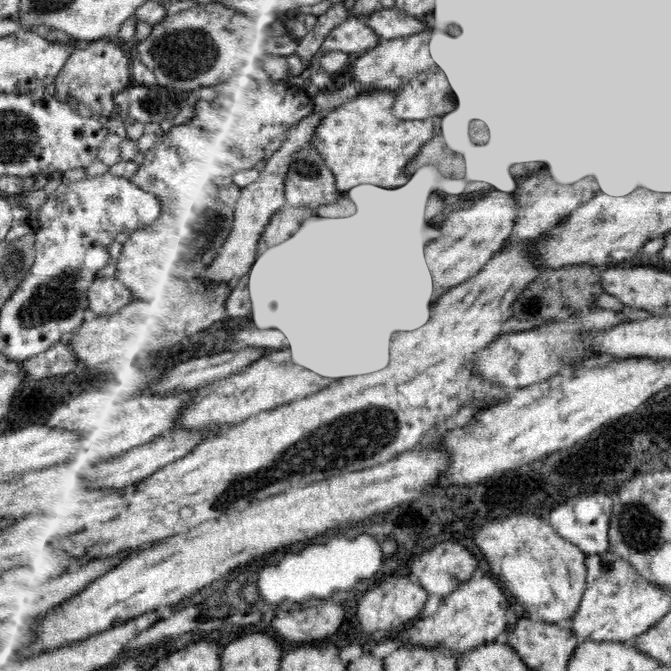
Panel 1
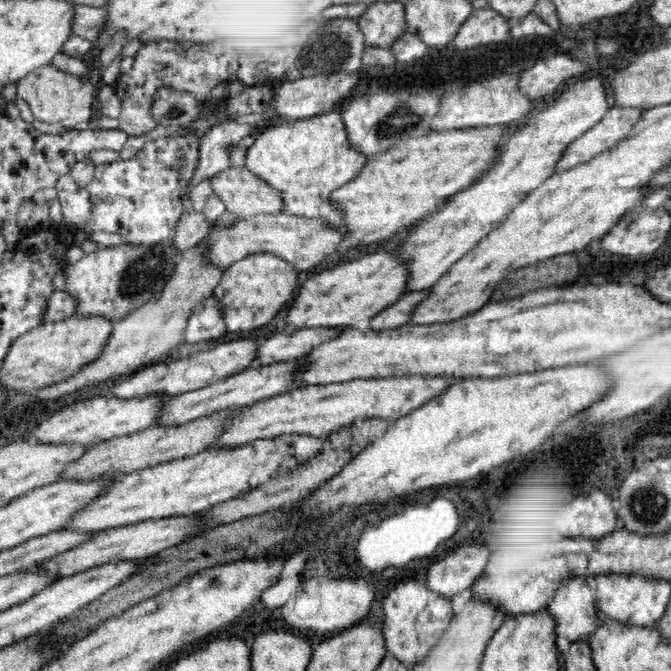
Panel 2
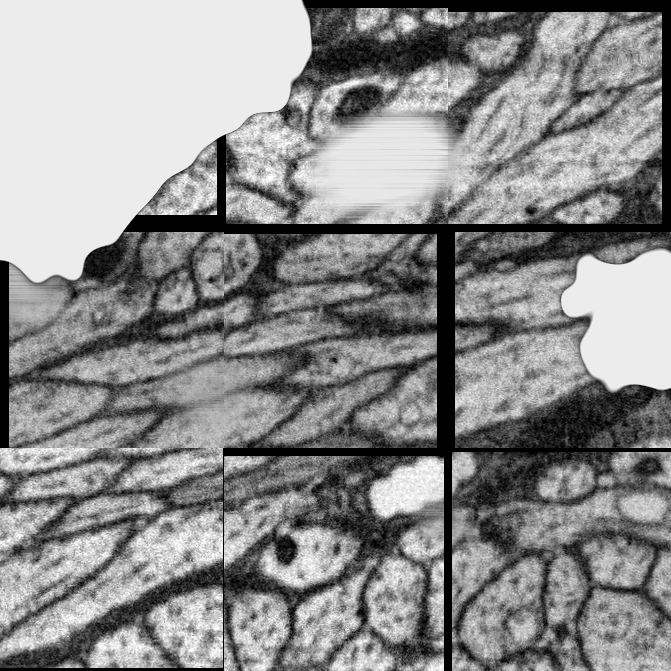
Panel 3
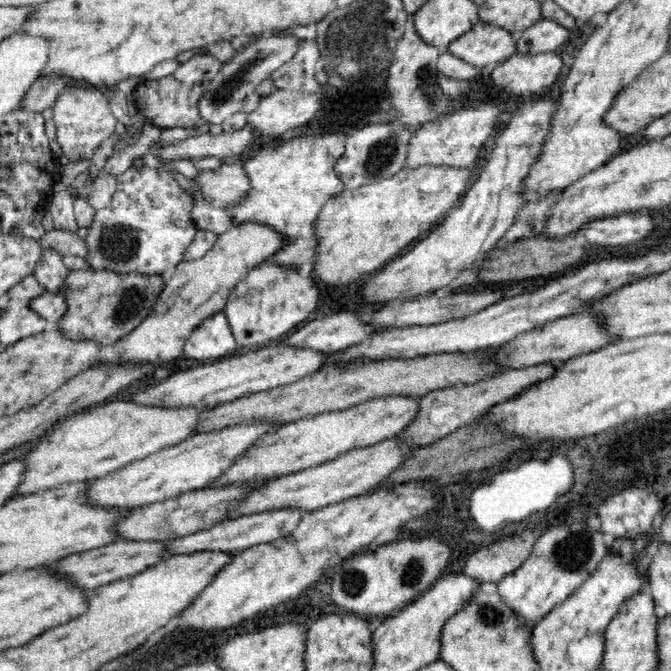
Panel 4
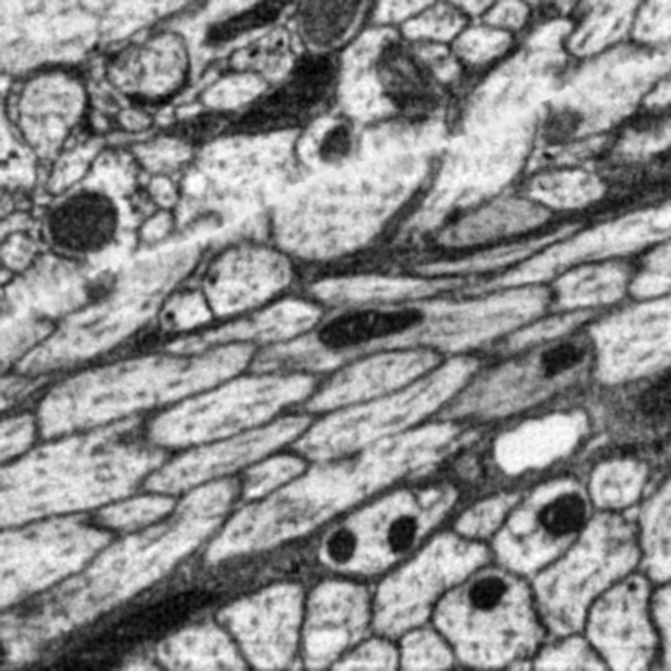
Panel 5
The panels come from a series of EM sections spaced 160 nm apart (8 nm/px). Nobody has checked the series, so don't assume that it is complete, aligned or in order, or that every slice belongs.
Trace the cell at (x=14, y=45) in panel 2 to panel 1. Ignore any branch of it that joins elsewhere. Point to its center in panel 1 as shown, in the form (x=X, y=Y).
(x=92, y=0)

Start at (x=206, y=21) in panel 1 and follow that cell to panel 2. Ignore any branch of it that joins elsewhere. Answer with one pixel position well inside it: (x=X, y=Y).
(x=196, y=67)

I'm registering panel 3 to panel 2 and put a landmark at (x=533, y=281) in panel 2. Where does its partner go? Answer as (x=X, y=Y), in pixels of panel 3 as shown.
(x=520, y=253)

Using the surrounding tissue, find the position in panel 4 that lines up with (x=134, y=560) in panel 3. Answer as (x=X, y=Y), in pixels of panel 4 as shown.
(x=196, y=609)

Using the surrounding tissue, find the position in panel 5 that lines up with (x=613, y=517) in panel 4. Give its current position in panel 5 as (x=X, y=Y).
(x=595, y=488)

